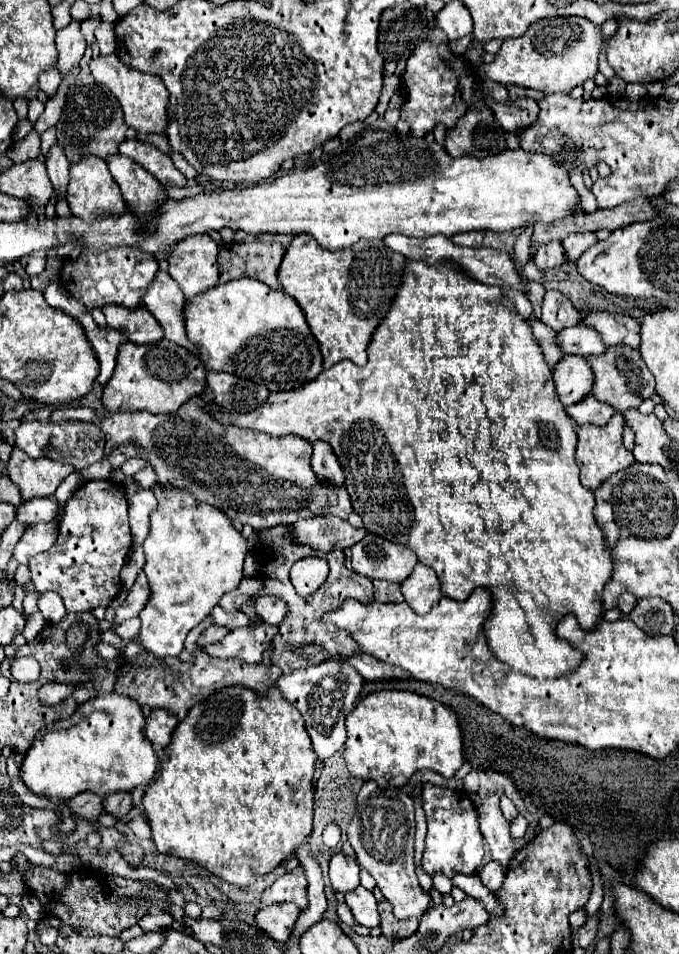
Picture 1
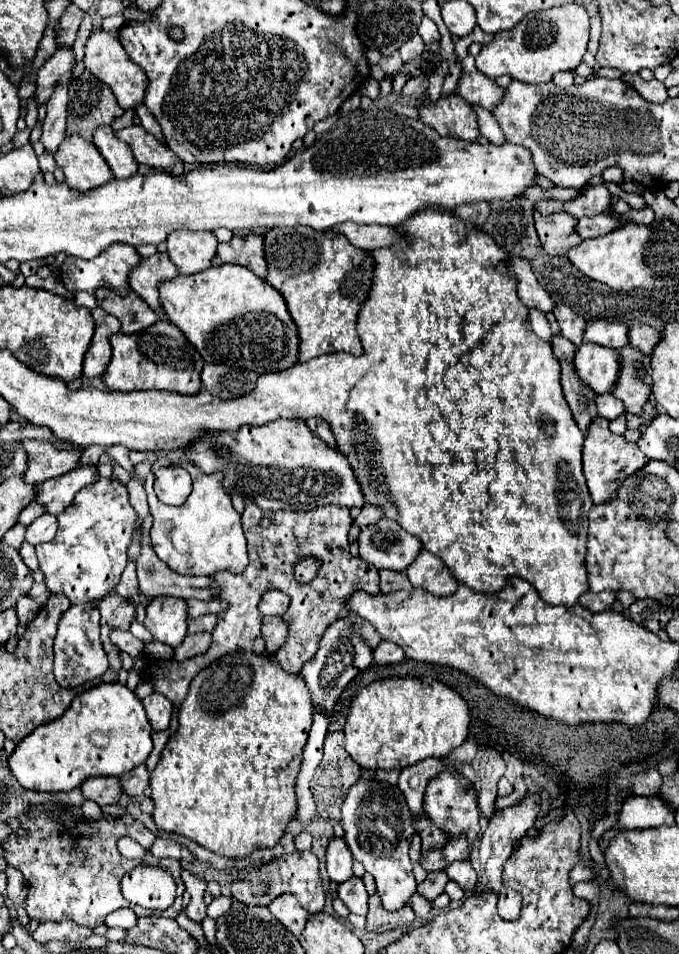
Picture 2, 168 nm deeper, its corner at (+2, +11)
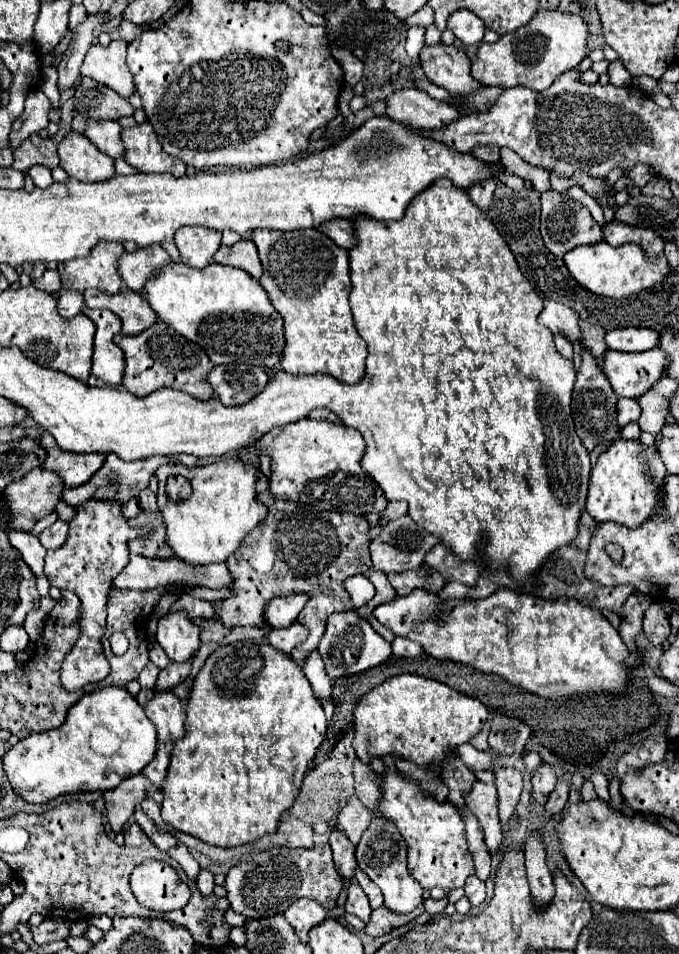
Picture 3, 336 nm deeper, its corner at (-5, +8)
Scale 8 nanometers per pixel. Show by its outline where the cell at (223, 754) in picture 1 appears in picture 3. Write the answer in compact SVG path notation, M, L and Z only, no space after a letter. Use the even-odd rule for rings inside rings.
M245 640L245 642L235 642L235 644L227 644L227 646L219 646L203 664L201 672L195 676L193 686L191 686L191 696L189 696L189 704L187 704L187 722L185 722L185 730L187 734L175 742L173 750L171 750L171 764L167 770L167 782L163 784L163 804L161 804L161 816L163 820L185 832L191 834L207 844L213 846L241 846L253 840L259 840L265 834L273 834L277 830L277 822L281 818L283 812L287 812L291 808L291 804L295 802L299 788L301 788L301 780L303 774L309 766L309 762L315 758L315 752L319 748L319 744L325 738L327 732L327 720L325 720L325 712L321 702L317 700L307 676L303 674L303 668L299 664L295 664L295 660L291 660L289 654L279 652L275 648L271 648L267 642L255 642L255 640ZM245 668L255 668L251 676L243 678L243 670Z

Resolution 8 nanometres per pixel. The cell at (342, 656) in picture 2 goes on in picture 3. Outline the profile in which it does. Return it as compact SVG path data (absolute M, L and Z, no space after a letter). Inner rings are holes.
M351 610L331 614L327 618L327 630L325 630L317 650L319 650L319 654L325 662L325 670L327 670L327 676L331 680L347 676L347 674L357 674L357 672L371 670L391 656L391 644L387 640L383 640L371 628L371 624L367 620L363 620L359 614L355 614Z

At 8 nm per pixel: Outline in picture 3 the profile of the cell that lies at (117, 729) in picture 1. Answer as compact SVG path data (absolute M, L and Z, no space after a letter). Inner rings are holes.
M105 686L85 694L75 702L65 722L49 732L31 734L25 740L19 740L3 756L3 770L13 786L13 790L27 800L29 804L45 804L57 796L71 792L93 792L93 790L111 790L117 788L127 776L139 774L155 756L157 750L157 732L151 720L145 716L137 700L119 686Z

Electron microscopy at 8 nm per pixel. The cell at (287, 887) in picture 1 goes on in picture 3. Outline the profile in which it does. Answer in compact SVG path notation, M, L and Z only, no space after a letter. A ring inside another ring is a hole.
M265 840L255 844L245 844L245 856L229 870L225 878L227 900L231 910L243 914L245 918L267 918L283 914L287 904L293 904L297 898L313 898L323 908L333 908L341 892L343 878L337 874L331 858L331 848L315 846L307 850L297 848L267 848Z

